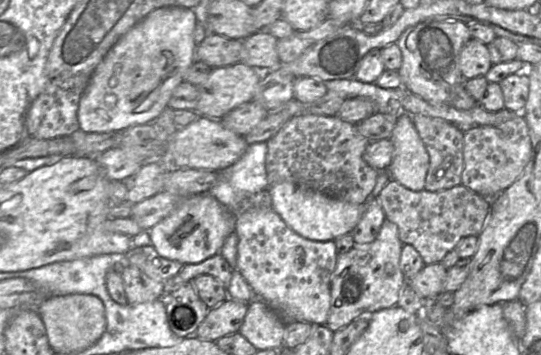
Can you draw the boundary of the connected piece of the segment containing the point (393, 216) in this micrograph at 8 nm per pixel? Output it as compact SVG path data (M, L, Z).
M391 179L376 198L386 219L397 225L400 240L412 245L426 265L440 263L462 238L479 236L491 211L489 199L462 184L437 192L412 191Z

